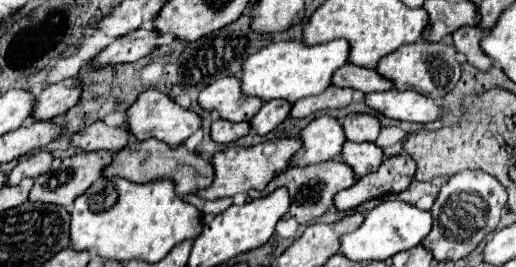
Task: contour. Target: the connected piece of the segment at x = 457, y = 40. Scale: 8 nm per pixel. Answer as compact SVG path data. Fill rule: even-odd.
M460 27L452 37L454 37L454 47L456 51L464 53L468 63L478 67L480 71L488 71L492 67L492 59L484 55L480 47L480 39L484 37L484 29L480 27Z

